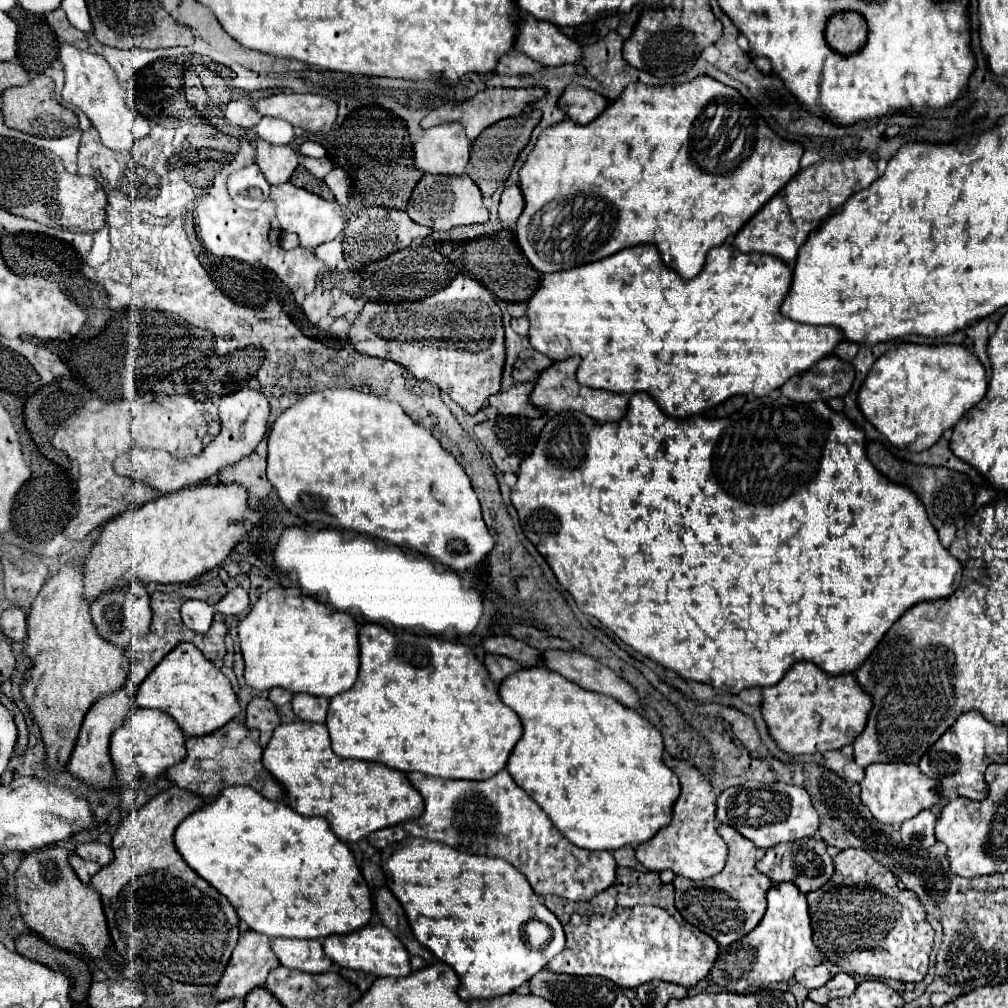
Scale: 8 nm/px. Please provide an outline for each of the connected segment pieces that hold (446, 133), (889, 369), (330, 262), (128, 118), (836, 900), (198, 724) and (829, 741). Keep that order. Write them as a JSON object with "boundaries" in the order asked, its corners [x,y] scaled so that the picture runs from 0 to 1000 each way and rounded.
{"boundaries":[[[[439,122],[420,130],[418,138],[410,144],[410,160],[412,166],[420,172],[428,174],[459,174],[459,168],[465,160],[467,140],[461,136],[461,128],[457,122]]],[[[896,340],[886,348],[880,348],[878,352],[874,352],[866,360],[860,376],[852,386],[850,402],[852,402],[852,408],[858,412],[858,416],[872,430],[876,430],[884,441],[908,449],[908,447],[918,447],[926,439],[930,439],[939,426],[947,424],[947,420],[977,394],[977,390],[979,390],[977,366],[971,360],[971,356],[957,344]]],[[[338,235],[326,239],[326,241],[320,241],[313,247],[313,253],[314,257],[318,257],[324,265],[332,265],[338,257],[340,257],[340,243],[338,243]]],[[[63,43],[59,47],[59,59],[64,70],[64,84],[61,90],[63,100],[78,106],[88,116],[92,126],[98,130],[104,146],[114,150],[130,148],[132,140],[144,136],[150,130],[148,120],[136,108],[124,102],[116,74],[112,72],[112,68],[108,68],[108,63],[100,55],[92,51],[78,51],[72,45]]],[[[836,842],[826,850],[828,866],[811,884],[801,886],[803,910],[807,920],[807,934],[813,943],[838,965],[850,965],[864,971],[888,971],[888,973],[914,973],[922,961],[922,945],[926,939],[926,922],[918,914],[918,904],[910,890],[896,882],[888,868],[870,858],[856,842]]],[[[180,636],[172,646],[168,646],[138,680],[136,699],[166,705],[186,731],[211,727],[211,723],[217,723],[239,705],[227,674],[188,636]]],[[[803,656],[789,658],[771,680],[757,682],[755,689],[755,709],[761,723],[771,741],[783,749],[818,747],[844,739],[846,731],[858,721],[858,711],[862,709],[862,691],[854,688],[846,670],[820,674],[820,670]]]]}

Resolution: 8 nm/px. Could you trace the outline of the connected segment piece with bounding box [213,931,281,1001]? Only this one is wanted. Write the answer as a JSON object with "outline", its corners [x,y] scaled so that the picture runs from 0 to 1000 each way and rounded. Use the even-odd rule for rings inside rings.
{"outline":[[[245,924],[237,930],[231,949],[215,975],[211,989],[215,993],[223,993],[223,989],[243,989],[249,981],[261,979],[267,963],[277,957],[277,951],[269,943],[267,930]]]}

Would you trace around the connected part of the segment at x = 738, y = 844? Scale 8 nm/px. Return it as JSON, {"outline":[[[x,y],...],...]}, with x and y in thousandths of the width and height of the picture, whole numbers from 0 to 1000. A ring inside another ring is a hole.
{"outline":[[[713,818],[711,826],[723,840],[717,864],[709,870],[699,872],[695,882],[689,880],[686,872],[670,870],[670,900],[682,916],[689,918],[697,926],[703,926],[703,930],[709,932],[713,938],[725,938],[727,934],[733,934],[739,926],[747,924],[757,912],[761,902],[759,888],[767,876],[763,874],[763,870],[749,862],[749,856],[759,848],[757,842],[751,842],[745,834],[739,834],[739,830],[735,830],[729,822],[723,822],[721,818]]]}

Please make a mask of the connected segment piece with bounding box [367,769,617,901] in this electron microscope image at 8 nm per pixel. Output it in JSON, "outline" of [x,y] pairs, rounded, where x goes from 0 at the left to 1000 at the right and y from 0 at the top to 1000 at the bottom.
{"outline":[[[499,763],[487,773],[481,775],[441,775],[434,771],[426,771],[420,767],[406,767],[404,773],[408,779],[418,787],[422,795],[420,809],[412,814],[402,814],[390,820],[376,822],[374,826],[368,826],[364,832],[372,842],[380,842],[386,836],[396,836],[404,830],[420,830],[428,834],[438,834],[441,838],[447,838],[459,846],[465,848],[481,848],[481,850],[493,850],[505,854],[511,862],[515,862],[523,874],[527,876],[529,884],[533,888],[555,888],[564,894],[584,894],[610,874],[612,854],[608,852],[606,844],[584,844],[568,838],[563,830],[555,826],[553,820],[545,814],[541,805],[519,785],[515,779],[507,773],[507,769]]]}

